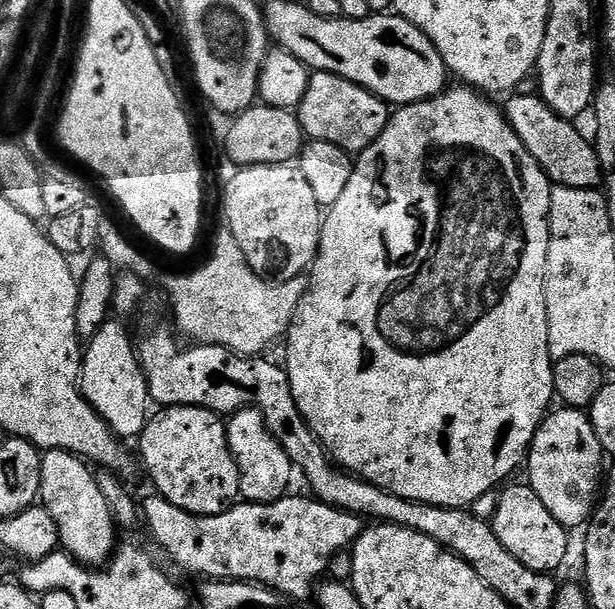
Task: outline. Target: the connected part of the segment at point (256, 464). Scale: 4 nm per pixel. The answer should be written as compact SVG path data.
M243 408L226 421L227 441L239 467L239 494L253 504L272 504L288 495L293 465L287 451L269 430L265 418L256 408Z

